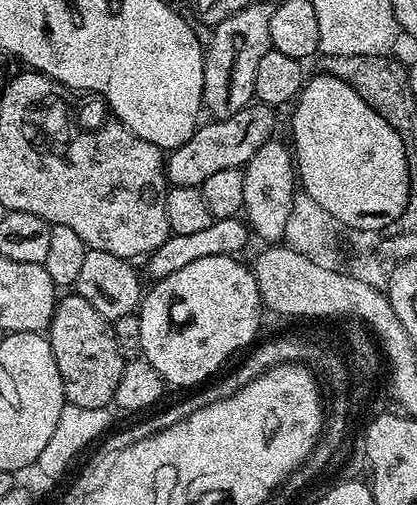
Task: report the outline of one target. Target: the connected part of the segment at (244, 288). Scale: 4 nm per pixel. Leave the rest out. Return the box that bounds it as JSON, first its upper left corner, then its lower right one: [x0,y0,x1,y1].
[136,255,264,389]

